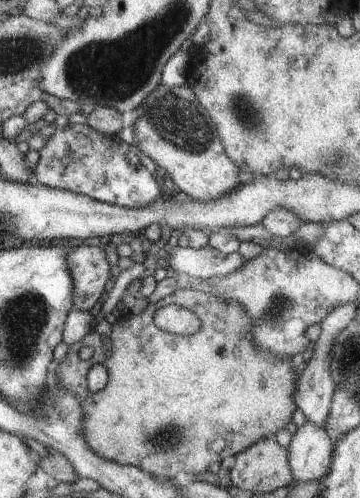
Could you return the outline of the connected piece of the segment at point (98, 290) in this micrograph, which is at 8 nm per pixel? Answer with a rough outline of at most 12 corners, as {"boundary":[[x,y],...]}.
{"boundary":[[103,245],[71,248],[72,306],[90,312],[113,279]]}

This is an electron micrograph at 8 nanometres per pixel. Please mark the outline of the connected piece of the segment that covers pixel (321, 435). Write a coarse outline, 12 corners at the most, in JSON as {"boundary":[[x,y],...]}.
{"boundary":[[298,426],[287,447],[295,482],[330,470],[333,444],[325,427]]}

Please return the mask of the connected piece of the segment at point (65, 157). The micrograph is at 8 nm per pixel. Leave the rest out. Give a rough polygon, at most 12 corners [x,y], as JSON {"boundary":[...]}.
{"boundary":[[56,126],[34,179],[126,208],[164,194],[120,132]]}

